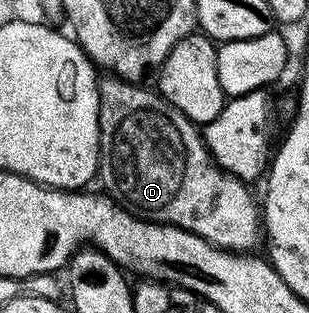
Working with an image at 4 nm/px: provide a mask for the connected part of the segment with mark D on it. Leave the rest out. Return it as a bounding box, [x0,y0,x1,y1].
[98,75,264,251]

